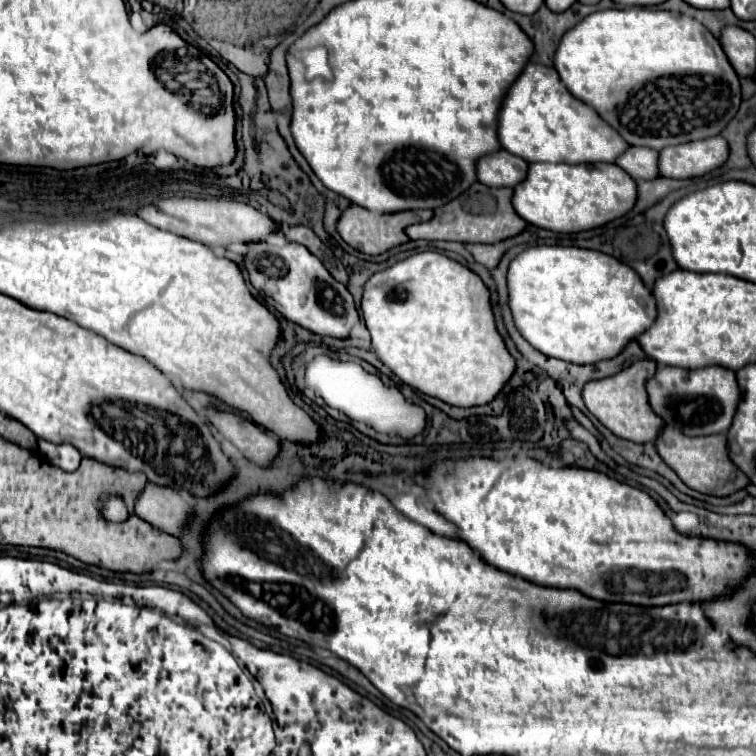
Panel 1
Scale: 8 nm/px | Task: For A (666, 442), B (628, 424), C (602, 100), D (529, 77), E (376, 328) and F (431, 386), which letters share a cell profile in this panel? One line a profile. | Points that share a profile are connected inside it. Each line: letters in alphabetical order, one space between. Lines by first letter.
A
B
C
D
E F

